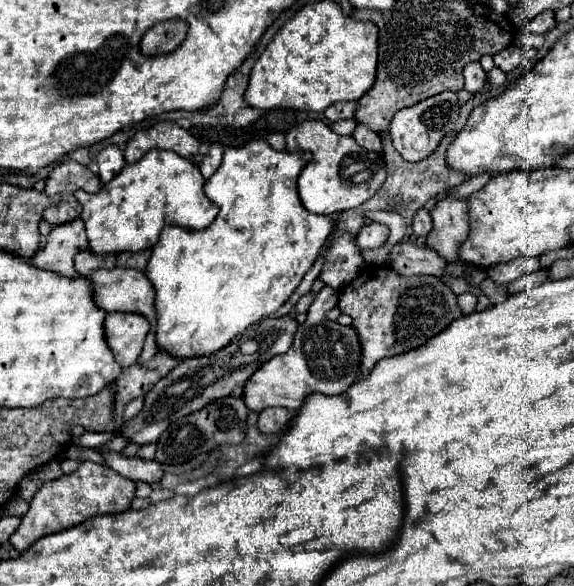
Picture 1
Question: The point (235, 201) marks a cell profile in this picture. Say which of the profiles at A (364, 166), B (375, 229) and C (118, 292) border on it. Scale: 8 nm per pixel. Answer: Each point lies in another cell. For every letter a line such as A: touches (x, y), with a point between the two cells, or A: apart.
A: touches (297, 182)
B: apart
C: touches (155, 305)

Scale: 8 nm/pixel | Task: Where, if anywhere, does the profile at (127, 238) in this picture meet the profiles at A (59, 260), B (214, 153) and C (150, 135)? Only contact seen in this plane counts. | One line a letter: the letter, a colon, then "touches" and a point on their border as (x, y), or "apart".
A: touches (85, 232)
B: touches (201, 173)
C: touches (160, 149)

